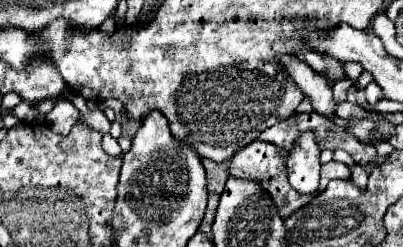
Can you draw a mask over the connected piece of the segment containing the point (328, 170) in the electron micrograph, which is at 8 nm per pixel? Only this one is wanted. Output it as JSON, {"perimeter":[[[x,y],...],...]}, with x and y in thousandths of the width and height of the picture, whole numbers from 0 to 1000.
{"perimeter":[[[834,648],[804,664],[799,688],[794,688],[794,753],[789,753],[784,785],[799,777],[799,769],[814,753],[814,737],[829,729],[829,721],[868,721],[868,688],[864,688],[864,672],[854,672],[849,656],[834,656]]]}

